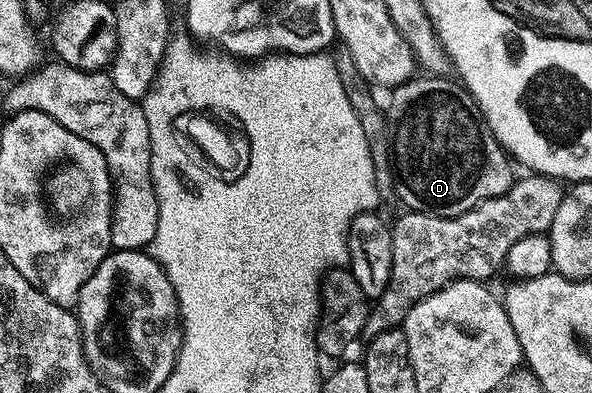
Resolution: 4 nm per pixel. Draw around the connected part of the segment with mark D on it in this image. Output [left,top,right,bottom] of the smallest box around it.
[386,77,514,217]

